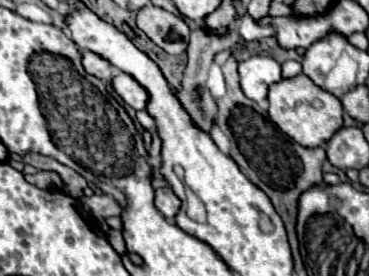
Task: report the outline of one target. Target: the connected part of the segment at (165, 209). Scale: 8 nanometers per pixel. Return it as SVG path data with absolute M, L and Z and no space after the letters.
M164 186L164 188L156 188L156 200L154 200L156 208L160 210L160 214L168 220L172 220L176 216L176 212L180 210L180 200L176 198L176 194Z

